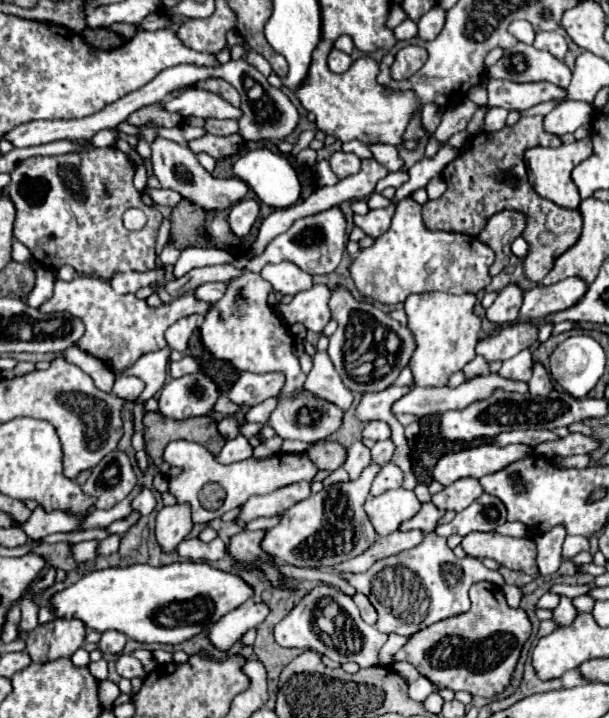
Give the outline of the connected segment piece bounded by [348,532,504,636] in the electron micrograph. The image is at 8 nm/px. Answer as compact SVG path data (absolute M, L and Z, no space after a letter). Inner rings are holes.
M436 532L426 534L422 544L378 560L368 572L352 574L348 580L358 592L368 596L372 606L378 610L376 628L386 634L394 632L402 636L412 636L438 620L468 612L468 590L476 582L488 580L496 586L504 586L504 578L498 572L488 570L480 560L468 556L456 558L448 548L446 538Z

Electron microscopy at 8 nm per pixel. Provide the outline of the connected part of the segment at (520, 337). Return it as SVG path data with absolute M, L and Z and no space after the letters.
M514 322L504 326L494 334L486 334L478 340L476 352L486 358L486 362L508 360L518 352L530 348L538 340L538 328L532 322Z

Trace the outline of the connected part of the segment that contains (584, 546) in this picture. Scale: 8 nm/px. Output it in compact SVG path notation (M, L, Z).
M566 536L564 540L564 560L570 560L574 558L578 552L584 552L584 550L590 550L590 542L586 536Z

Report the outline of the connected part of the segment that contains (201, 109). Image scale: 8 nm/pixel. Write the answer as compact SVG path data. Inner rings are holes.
M202 88L182 90L178 96L164 100L162 108L168 112L176 112L182 118L200 116L200 118L220 118L220 120L232 118L232 120L238 120L242 116L242 112L238 108L234 108L232 104L222 100L220 96L216 96L208 90L202 90Z

